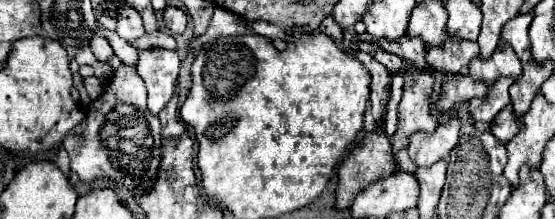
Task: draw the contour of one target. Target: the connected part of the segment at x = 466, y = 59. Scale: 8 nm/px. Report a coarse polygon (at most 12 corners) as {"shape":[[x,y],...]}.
{"shape":[[448,35],[444,47],[430,47],[426,63],[458,75],[476,55],[478,43]]}

